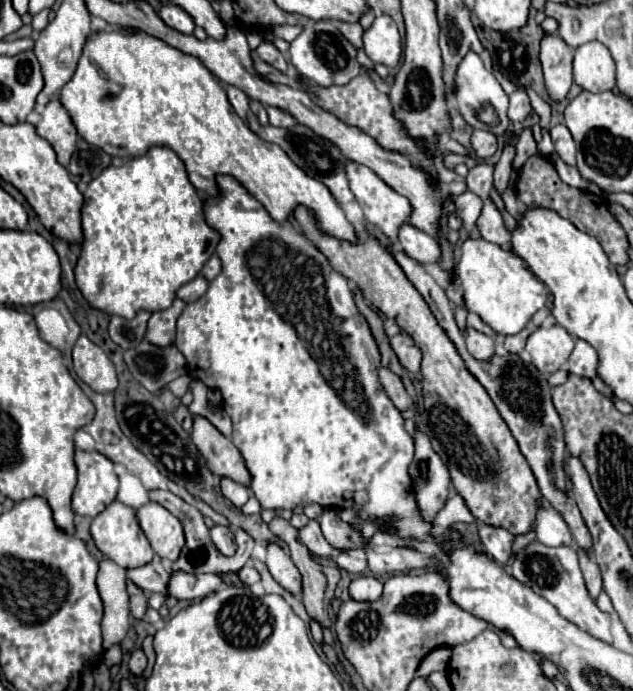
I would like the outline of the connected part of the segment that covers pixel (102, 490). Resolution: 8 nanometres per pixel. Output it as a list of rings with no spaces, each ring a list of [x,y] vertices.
[[[75,450],[77,486],[73,492],[73,512],[81,516],[101,514],[117,496],[117,474],[113,462],[99,452]]]

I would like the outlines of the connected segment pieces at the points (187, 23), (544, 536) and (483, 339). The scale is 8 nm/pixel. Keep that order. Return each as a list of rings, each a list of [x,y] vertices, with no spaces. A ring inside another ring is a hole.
[[[167,4],[167,6],[161,8],[159,16],[163,18],[163,22],[165,22],[167,26],[173,26],[175,30],[179,30],[179,32],[183,32],[183,34],[193,34],[195,22],[193,22],[193,18],[191,18],[181,6],[177,6],[177,4]]]
[[[545,504],[537,514],[537,540],[545,546],[571,546],[573,536],[561,514],[553,510],[549,504]]]
[[[465,328],[463,332],[465,336],[465,342],[467,342],[467,350],[473,354],[473,358],[477,360],[485,360],[485,358],[491,358],[495,354],[495,344],[493,344],[493,338],[489,338],[487,334],[483,332],[477,332],[473,328]]]

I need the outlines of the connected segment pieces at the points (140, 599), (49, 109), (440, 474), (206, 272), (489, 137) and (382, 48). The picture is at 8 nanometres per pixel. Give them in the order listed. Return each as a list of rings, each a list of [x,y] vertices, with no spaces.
[[[127,582],[127,592],[131,596],[131,614],[133,618],[143,618],[145,610],[147,610],[147,594],[135,586],[133,582]]]
[[[51,100],[45,106],[41,114],[41,122],[37,124],[37,134],[41,134],[53,146],[59,164],[67,168],[71,154],[75,150],[77,130],[67,110],[59,104],[59,100]]]
[[[415,426],[415,460],[409,468],[409,474],[413,478],[413,492],[417,494],[417,504],[421,506],[421,514],[425,520],[433,520],[437,516],[437,512],[443,508],[445,500],[447,500],[447,492],[449,492],[449,472],[447,466],[443,464],[443,460],[439,458],[439,454],[431,448],[429,438],[421,432],[419,426]]]
[[[211,256],[205,262],[205,266],[201,268],[201,276],[205,276],[207,280],[213,280],[219,272],[221,272],[221,260],[219,260],[219,256]]]
[[[473,130],[471,144],[473,144],[475,156],[481,158],[481,160],[491,158],[495,154],[495,150],[497,150],[497,138],[487,130]]]
[[[381,14],[373,20],[373,24],[363,32],[363,48],[365,54],[387,68],[395,68],[401,60],[401,36],[397,24],[391,16]]]

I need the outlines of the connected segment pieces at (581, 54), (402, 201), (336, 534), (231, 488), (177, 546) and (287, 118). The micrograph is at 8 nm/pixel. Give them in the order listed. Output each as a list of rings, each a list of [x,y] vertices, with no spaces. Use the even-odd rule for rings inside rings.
[[[587,42],[575,50],[573,78],[589,92],[615,88],[615,64],[609,50],[601,42]]]
[[[349,162],[347,164],[347,178],[349,178],[349,188],[355,194],[359,206],[365,212],[365,218],[369,224],[377,226],[393,244],[397,244],[397,234],[399,228],[403,224],[407,224],[409,214],[411,214],[411,204],[405,196],[397,194],[393,188],[389,188],[373,170],[369,170],[367,166],[361,166],[357,162]]]
[[[325,510],[325,514],[319,520],[321,524],[321,532],[325,536],[325,540],[333,546],[333,548],[341,548],[341,550],[353,550],[359,548],[363,544],[361,532],[353,530],[347,522],[343,522],[335,510]]]
[[[221,478],[221,492],[239,508],[249,500],[249,488],[231,478]]]
[[[149,502],[137,510],[139,524],[151,542],[155,554],[175,562],[185,546],[181,522],[157,502]]]
[[[267,106],[267,114],[269,114],[269,124],[271,126],[293,126],[293,124],[297,124],[297,120],[293,120],[293,116],[287,114],[285,110]]]

